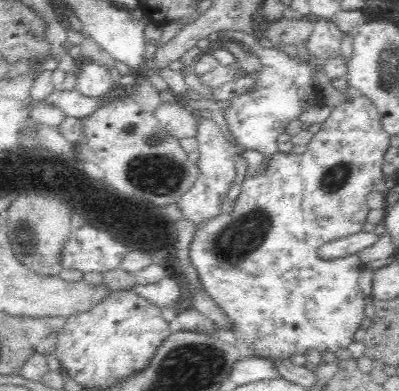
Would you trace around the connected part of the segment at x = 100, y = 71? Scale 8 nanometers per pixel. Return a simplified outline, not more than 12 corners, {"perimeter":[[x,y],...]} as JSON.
{"perimeter":[[89,62],[80,69],[77,90],[89,97],[115,85],[106,64]]}

